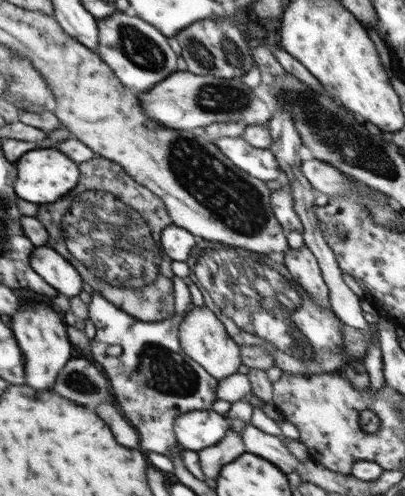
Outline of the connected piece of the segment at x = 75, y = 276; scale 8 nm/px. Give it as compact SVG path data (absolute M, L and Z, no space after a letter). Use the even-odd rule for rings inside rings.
M46 245L34 247L30 258L31 269L35 270L47 285L55 288L60 295L71 298L81 292L81 274L63 255Z

